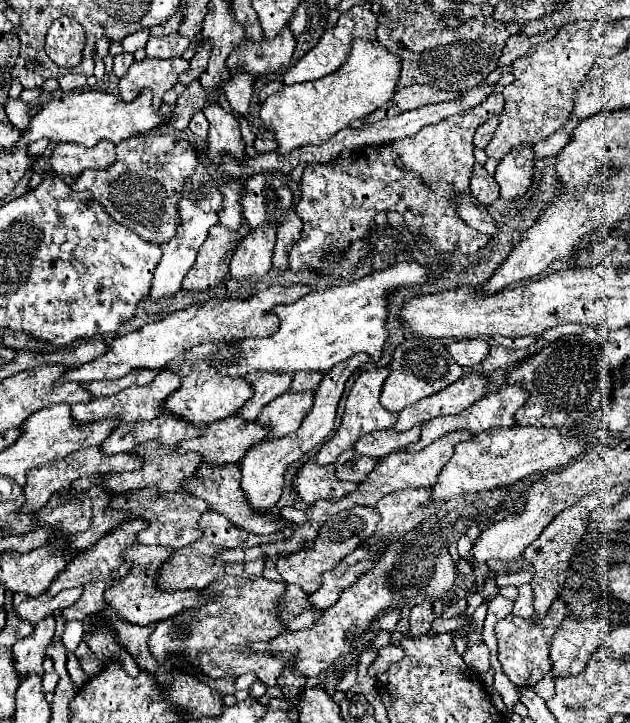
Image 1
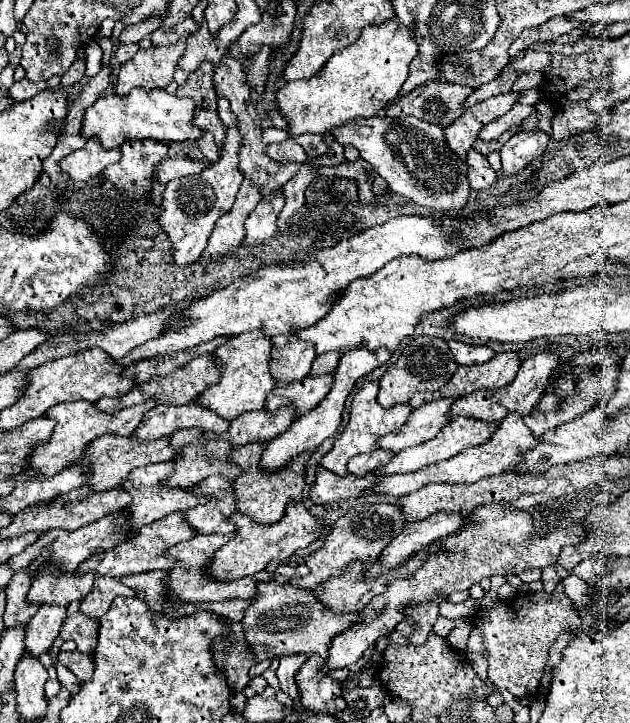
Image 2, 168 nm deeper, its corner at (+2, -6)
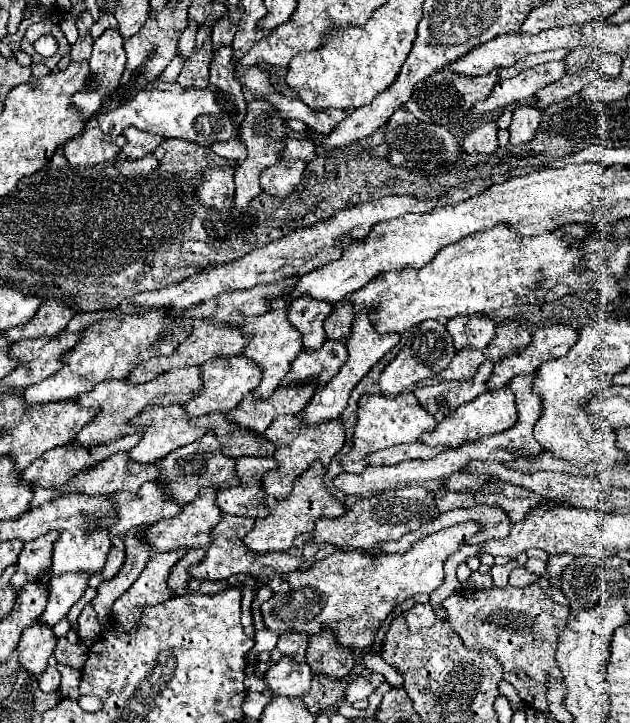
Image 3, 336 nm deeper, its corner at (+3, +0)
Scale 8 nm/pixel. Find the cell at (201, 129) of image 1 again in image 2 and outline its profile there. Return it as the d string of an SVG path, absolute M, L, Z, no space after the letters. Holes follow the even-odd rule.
M206 132L204 138L202 138L202 142L198 142L198 144L200 144L202 154L204 154L210 162L218 162L218 158L220 158L220 148L218 148L218 144L214 142L214 138L212 138L210 132Z

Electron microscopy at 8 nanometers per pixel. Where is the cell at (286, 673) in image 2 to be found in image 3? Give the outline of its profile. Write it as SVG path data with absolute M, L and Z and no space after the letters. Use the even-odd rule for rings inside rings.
M291 632L291 634L279 636L277 650L279 650L285 658L305 662L305 648L307 648L307 642L309 642L309 636L307 636L307 634Z

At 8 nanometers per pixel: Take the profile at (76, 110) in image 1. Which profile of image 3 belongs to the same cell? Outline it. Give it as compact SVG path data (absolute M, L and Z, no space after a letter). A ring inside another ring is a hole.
M155 80L137 94L125 96L117 108L107 108L105 112L97 112L97 124L107 136L113 138L117 138L125 128L133 126L165 138L185 138L201 146L211 146L213 142L235 138L235 128L231 124L231 118L221 110L215 94L217 92L211 86L195 90Z

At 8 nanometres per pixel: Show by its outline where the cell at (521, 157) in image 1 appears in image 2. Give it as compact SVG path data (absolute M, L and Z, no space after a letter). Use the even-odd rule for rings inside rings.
M540 130L534 132L518 132L512 136L500 150L502 154L502 170L504 174L516 174L524 166L528 166L534 158L538 158L548 144L548 136Z

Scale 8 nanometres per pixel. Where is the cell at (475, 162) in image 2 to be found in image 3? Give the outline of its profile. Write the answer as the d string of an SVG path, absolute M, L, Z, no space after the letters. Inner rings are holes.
M493 120L473 124L473 128L465 134L461 146L467 154L493 154L497 150L497 124Z

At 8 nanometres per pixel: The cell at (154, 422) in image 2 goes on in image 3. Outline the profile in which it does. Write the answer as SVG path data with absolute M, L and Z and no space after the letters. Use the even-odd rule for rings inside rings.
M239 354L235 358L213 358L213 360L207 360L205 364L201 364L201 380L203 380L203 386L201 386L199 394L195 394L191 400L187 400L183 404L183 410L187 412L189 418L207 416L213 412L229 414L259 384L261 372L259 372L259 368L255 368L255 364L251 364L245 356Z

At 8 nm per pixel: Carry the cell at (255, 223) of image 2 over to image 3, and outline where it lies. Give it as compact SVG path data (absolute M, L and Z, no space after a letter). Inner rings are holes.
M277 160L261 174L261 190L275 200L287 198L299 184L305 166L305 160Z

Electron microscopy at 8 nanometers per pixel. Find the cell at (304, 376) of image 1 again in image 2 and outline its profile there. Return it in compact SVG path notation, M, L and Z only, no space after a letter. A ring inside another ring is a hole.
M326 352L326 354L318 354L316 360L314 360L314 366L312 366L312 372L314 376L320 376L320 374L330 374L336 370L338 366L338 360L340 360L340 352Z

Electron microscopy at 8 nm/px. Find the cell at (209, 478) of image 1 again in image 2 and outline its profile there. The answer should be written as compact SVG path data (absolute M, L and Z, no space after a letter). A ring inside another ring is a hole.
M250 442L246 446L236 448L234 454L232 454L232 462L236 466L242 466L242 474L238 476L238 480L234 480L234 494L236 494L238 512L248 514L258 524L278 522L278 518L282 518L282 514L286 512L286 502L290 498L294 498L298 502L302 500L302 490L306 486L306 482L304 482L306 480L306 462L312 456L312 452L296 456L282 470L278 470L274 474L268 474L266 470L260 468L260 458L262 458L262 452L266 450L266 446L268 446L266 442Z

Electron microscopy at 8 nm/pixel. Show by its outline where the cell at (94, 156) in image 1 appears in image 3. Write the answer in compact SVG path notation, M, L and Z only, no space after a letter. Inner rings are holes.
M85 128L83 134L71 138L63 146L63 154L71 166L95 166L99 162L111 162L125 146L125 136L112 139L101 128Z

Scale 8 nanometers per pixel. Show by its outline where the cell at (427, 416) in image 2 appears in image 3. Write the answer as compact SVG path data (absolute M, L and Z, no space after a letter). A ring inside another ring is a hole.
M485 362L481 364L481 368L477 370L473 380L465 380L465 382L441 382L437 386L425 386L425 388L417 388L415 396L419 400L419 404L433 416L439 408L445 410L445 414L453 412L457 406L475 400L479 394L485 392L485 382L491 376L493 364Z

